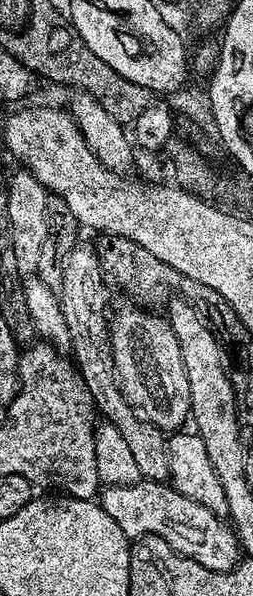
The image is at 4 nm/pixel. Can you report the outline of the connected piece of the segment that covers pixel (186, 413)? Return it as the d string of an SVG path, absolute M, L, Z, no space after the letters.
M129 307L121 309L117 314L112 314L109 321L109 338L113 348L113 366L117 372L117 383L121 393L131 403L135 412L141 414L145 420L150 421L155 427L163 431L177 431L182 428L184 421L191 417L189 404L189 384L187 373L183 367L183 355L179 351L179 339L175 339L175 331L171 331L168 320L164 316L156 317L156 312L145 307Z

